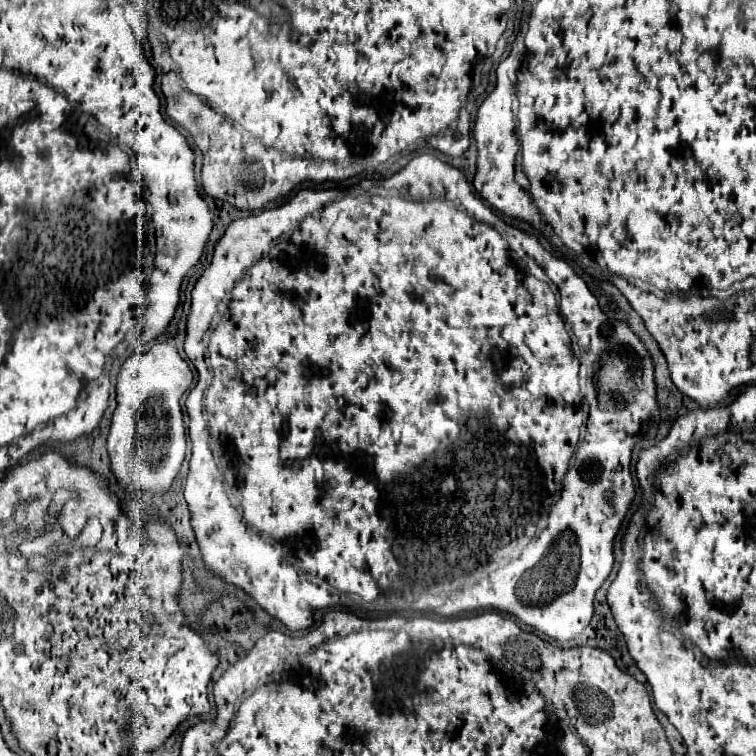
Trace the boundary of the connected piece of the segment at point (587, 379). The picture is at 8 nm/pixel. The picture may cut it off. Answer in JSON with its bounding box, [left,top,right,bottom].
[184,154,658,644]

